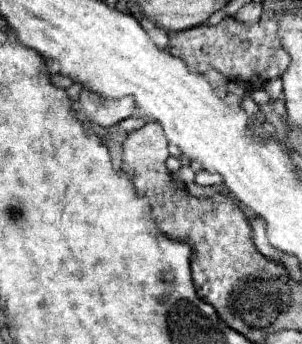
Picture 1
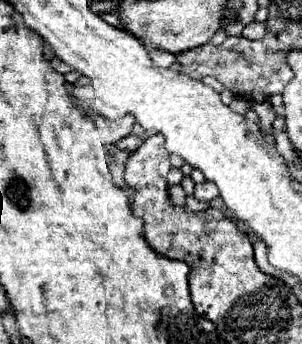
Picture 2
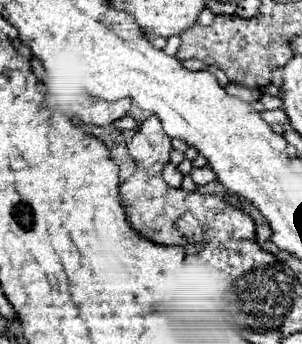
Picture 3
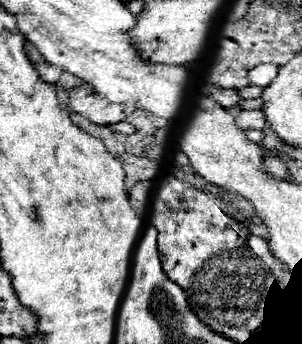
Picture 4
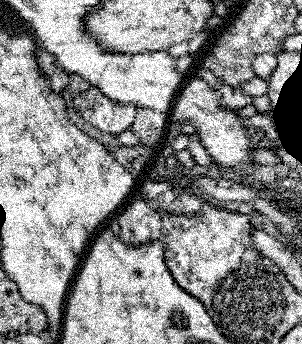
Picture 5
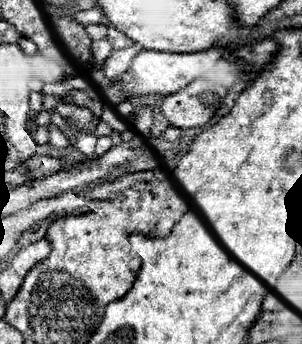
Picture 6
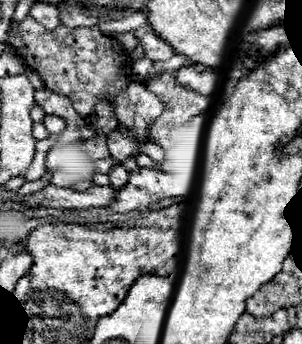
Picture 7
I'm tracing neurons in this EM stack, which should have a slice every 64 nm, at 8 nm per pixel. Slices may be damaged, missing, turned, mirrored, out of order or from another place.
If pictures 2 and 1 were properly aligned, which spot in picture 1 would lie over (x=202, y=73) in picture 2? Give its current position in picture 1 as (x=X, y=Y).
(x=197, y=58)

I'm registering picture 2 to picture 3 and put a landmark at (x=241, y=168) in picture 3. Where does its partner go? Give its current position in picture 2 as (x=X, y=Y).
(x=240, y=183)

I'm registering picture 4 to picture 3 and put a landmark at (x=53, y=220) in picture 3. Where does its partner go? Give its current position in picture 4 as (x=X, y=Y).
(x=66, y=218)

